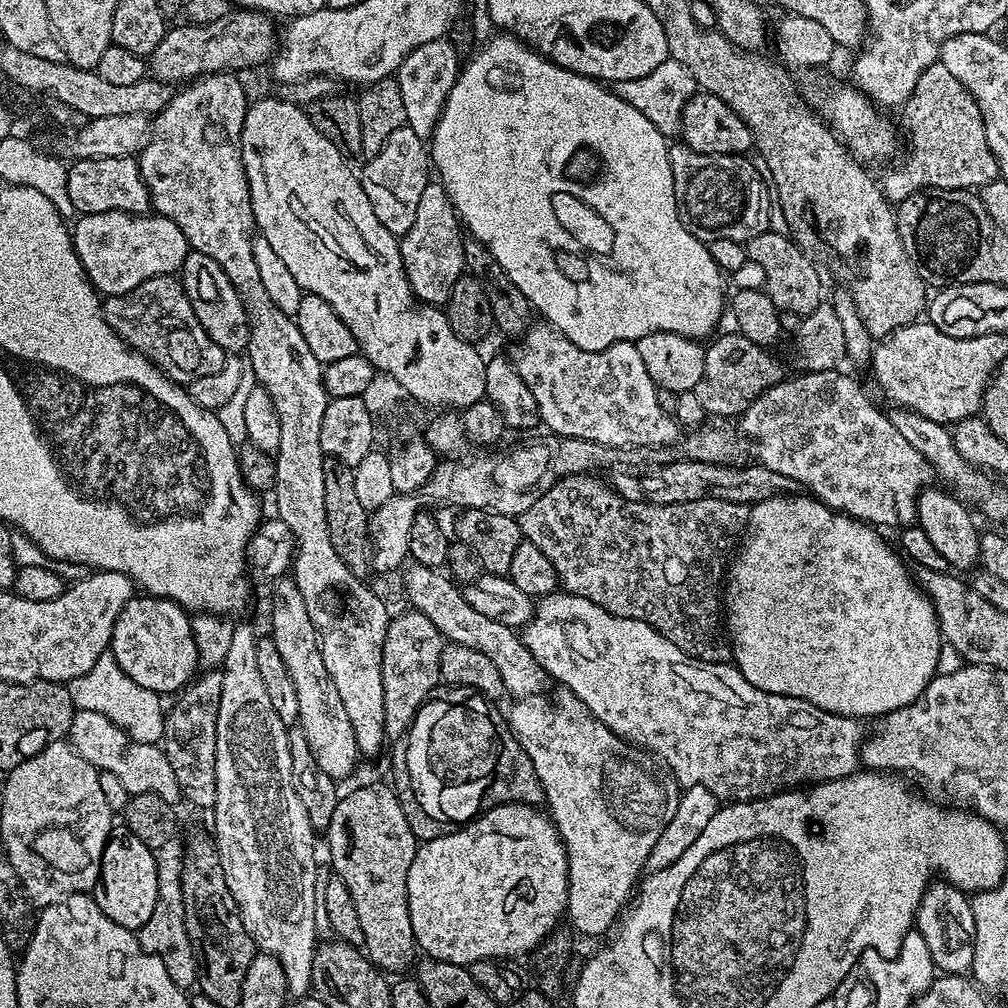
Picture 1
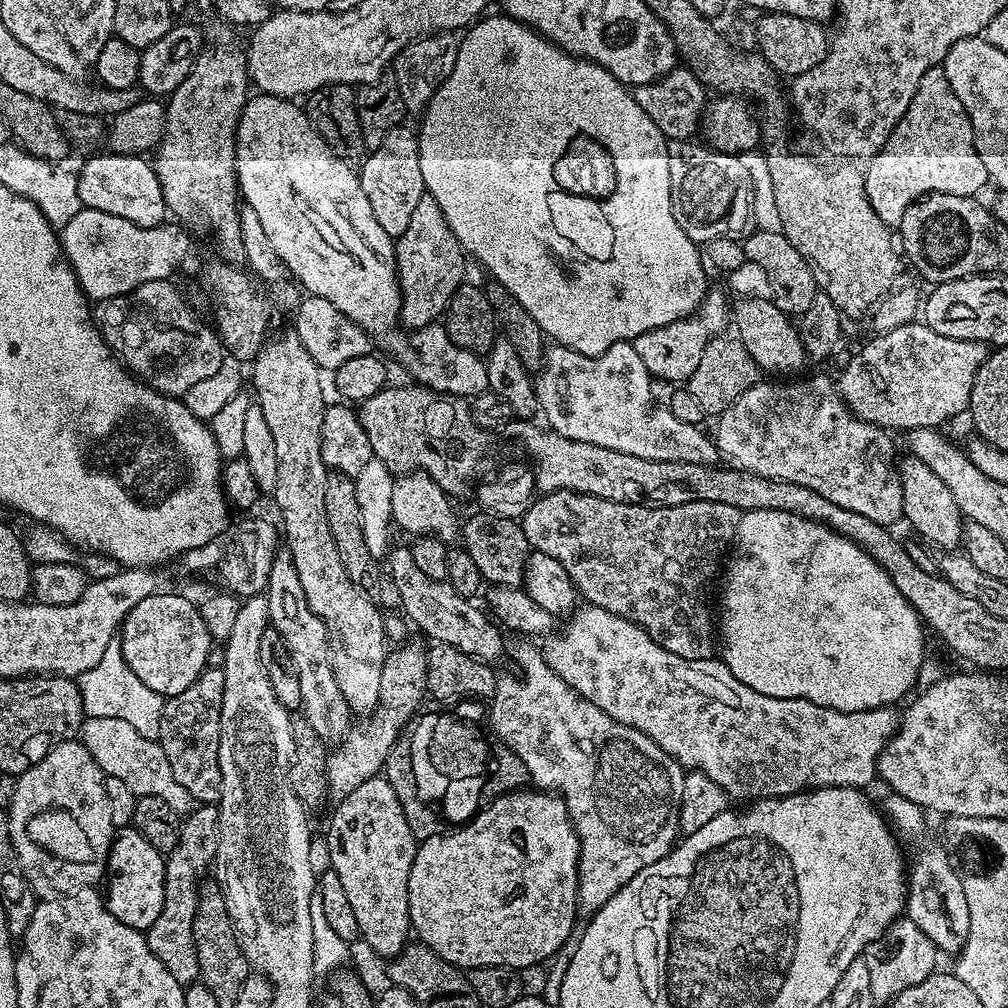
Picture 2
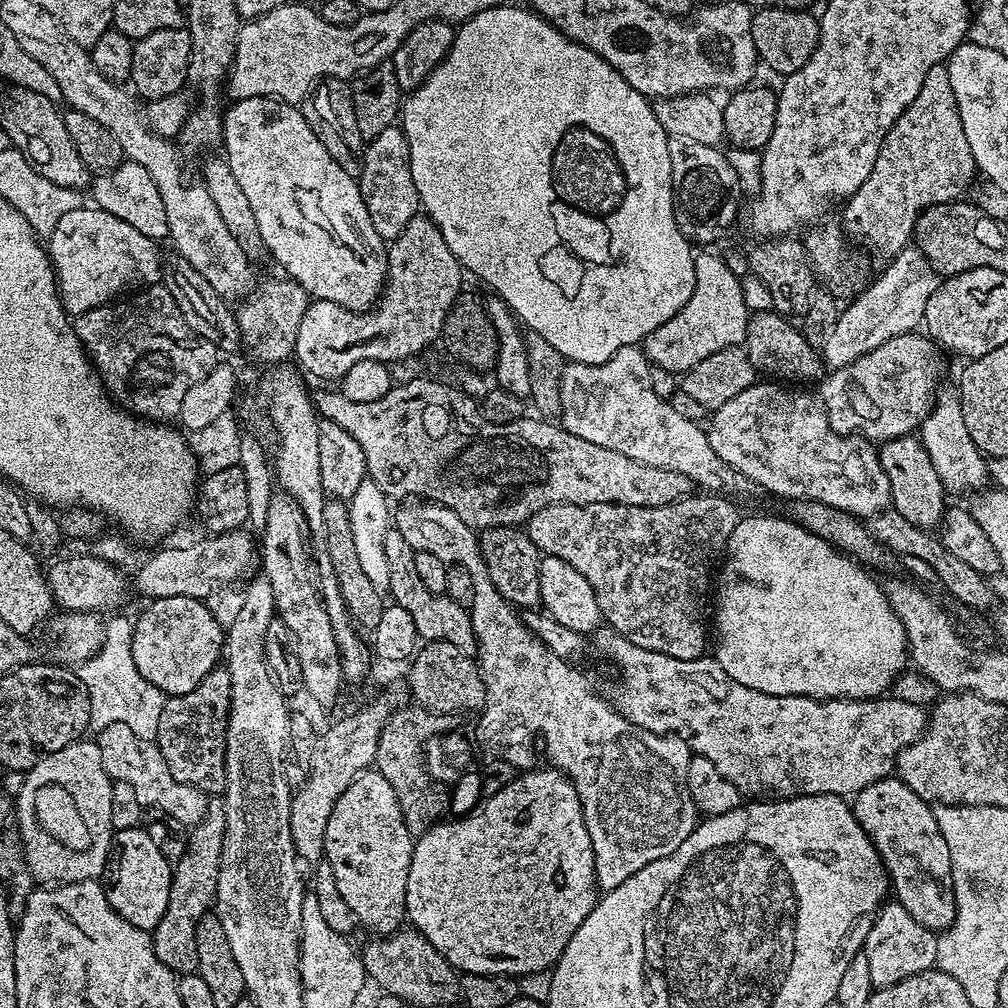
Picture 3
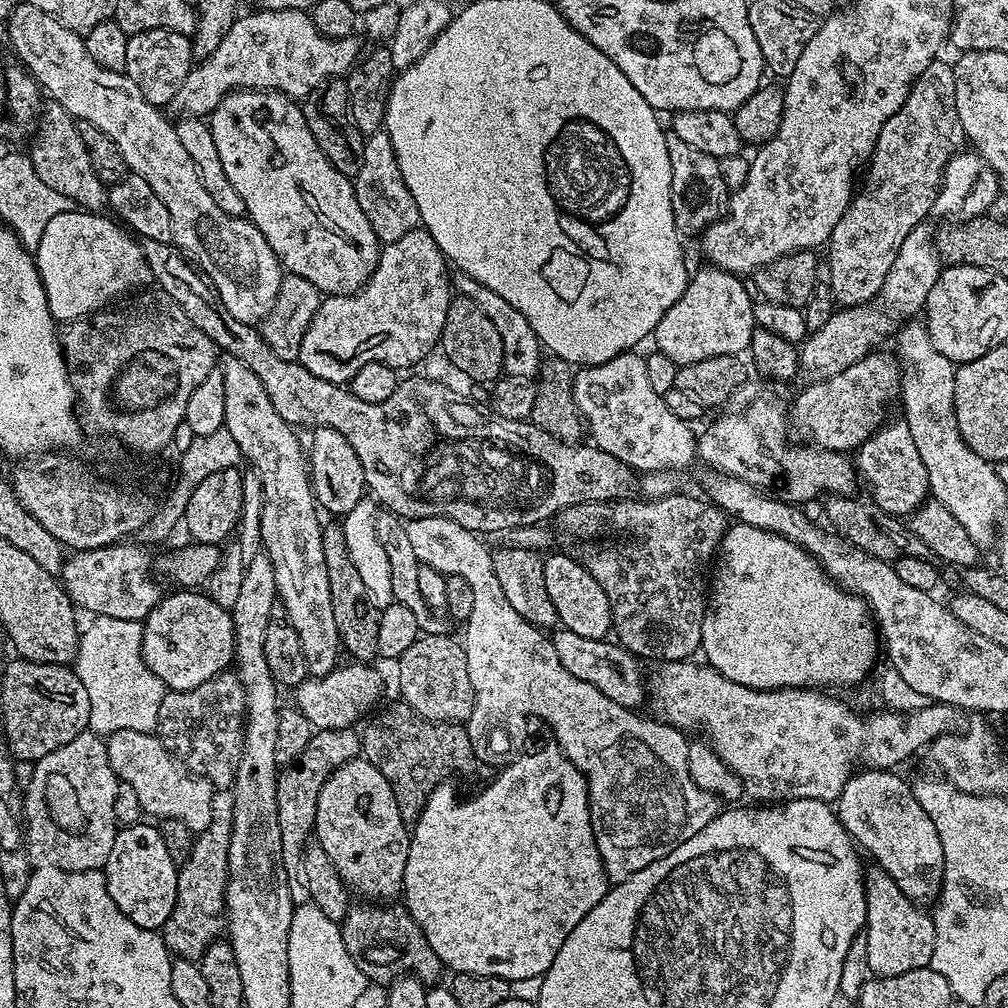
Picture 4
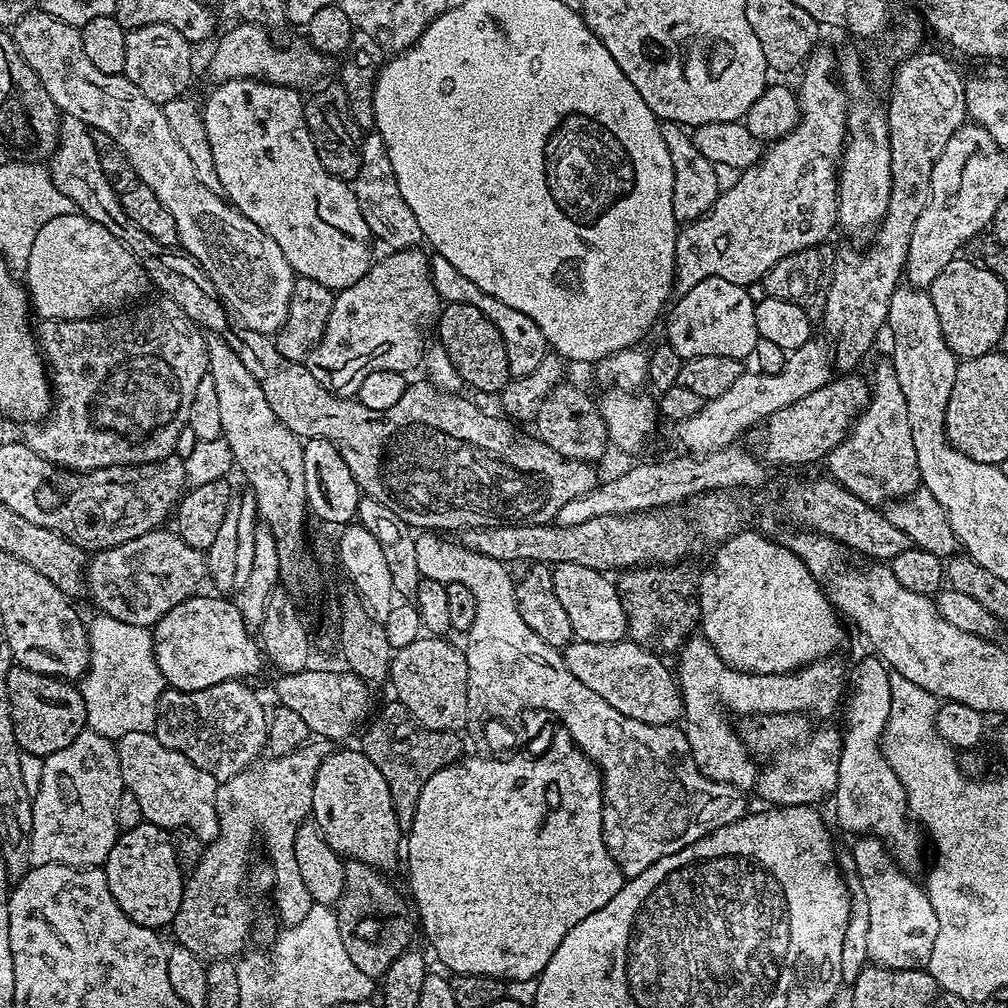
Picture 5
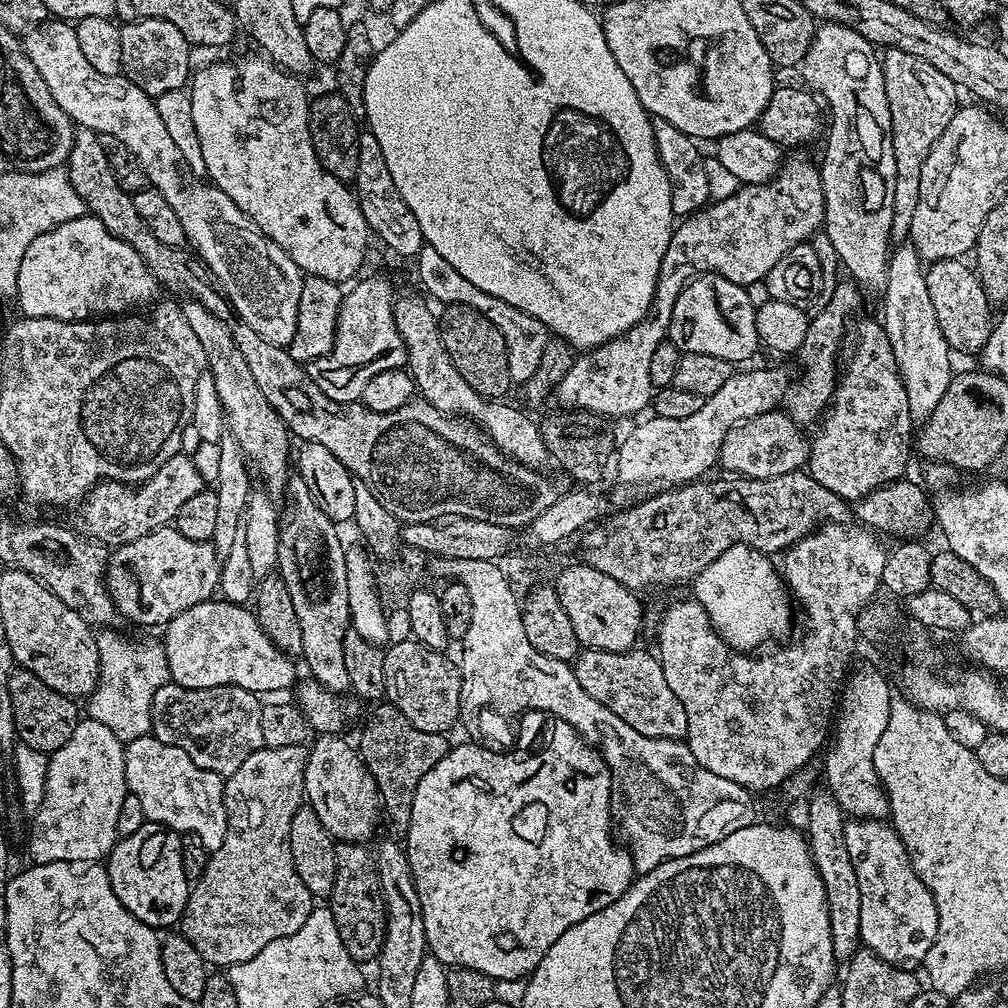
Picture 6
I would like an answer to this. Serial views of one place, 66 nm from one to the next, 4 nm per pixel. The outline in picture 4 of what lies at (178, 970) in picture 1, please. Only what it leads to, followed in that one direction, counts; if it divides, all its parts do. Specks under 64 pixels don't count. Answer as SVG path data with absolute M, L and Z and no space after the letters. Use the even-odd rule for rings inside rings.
M216 790L212 794L212 821L193 842L193 849L186 862L178 868L178 890L174 910L164 923L164 945L173 957L181 960L199 961L212 941L226 928L224 895L228 885L228 855L232 837L234 798L231 791Z

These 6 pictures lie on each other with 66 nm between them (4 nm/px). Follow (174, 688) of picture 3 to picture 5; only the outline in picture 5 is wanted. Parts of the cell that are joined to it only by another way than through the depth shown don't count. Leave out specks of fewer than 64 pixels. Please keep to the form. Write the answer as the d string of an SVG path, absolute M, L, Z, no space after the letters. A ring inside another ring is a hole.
M191 596L186 602L178 602L152 628L154 638L154 656L158 662L158 670L162 670L167 687L177 688L183 692L190 690L206 690L206 686L218 686L218 682L227 680L244 680L248 676L256 676L266 668L266 657L261 645L246 626L238 606L231 599L223 600L220 596Z

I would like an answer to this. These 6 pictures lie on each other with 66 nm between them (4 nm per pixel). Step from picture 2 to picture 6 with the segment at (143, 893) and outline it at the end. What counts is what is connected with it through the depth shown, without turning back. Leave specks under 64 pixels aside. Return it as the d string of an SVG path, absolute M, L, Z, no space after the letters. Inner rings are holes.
M145 822L134 834L117 839L106 857L110 886L118 894L118 902L151 928L163 930L181 923L188 901L190 883L182 870L181 833L162 824Z

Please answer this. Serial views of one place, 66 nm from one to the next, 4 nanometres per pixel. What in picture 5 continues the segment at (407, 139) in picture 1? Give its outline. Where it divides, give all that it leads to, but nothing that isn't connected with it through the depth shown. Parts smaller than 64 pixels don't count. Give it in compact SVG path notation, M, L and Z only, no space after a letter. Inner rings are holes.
M372 130L361 139L360 153L362 166L358 170L354 181L354 191L358 198L358 206L362 210L362 218L366 218L366 226L370 226L373 237L384 244L389 244L389 249L415 248L421 243L422 237L418 218L414 218L414 210L406 206L406 198L402 198L402 190L398 190L398 178L394 178L394 166L390 166L390 154L386 154L386 142L382 142L379 132Z

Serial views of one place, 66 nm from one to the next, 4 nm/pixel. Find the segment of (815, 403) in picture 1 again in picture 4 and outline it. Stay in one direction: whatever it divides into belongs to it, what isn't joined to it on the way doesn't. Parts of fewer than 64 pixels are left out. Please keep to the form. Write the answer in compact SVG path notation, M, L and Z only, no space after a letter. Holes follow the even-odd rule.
M757 398L751 404L732 410L713 428L708 428L698 440L698 456L701 461L709 460L725 476L750 482L754 486L771 492L787 504L807 505L807 500L828 492L829 497L851 496L857 491L858 469L851 455L831 452L826 448L788 445L790 416L776 400Z

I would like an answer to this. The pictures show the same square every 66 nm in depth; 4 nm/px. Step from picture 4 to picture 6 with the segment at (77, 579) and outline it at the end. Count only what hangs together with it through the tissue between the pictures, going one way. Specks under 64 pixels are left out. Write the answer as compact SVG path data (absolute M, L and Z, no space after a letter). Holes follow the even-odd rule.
M165 526L138 538L129 544L121 544L109 555L106 579L108 593L121 617L136 624L160 624L166 626L182 610L198 606L198 602L211 600L220 586L220 565L222 558L216 552L215 544L194 538L186 538L175 526Z

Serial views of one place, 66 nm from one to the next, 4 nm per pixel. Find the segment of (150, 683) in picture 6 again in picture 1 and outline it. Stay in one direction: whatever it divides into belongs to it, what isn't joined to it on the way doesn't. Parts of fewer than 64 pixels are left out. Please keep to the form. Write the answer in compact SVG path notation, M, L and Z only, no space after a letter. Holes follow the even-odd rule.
M111 650L104 652L86 674L67 681L66 687L77 710L94 710L94 714L103 714L134 742L159 745L163 741L166 708L160 705L161 693L138 686L138 682L118 666L118 658L114 658Z

